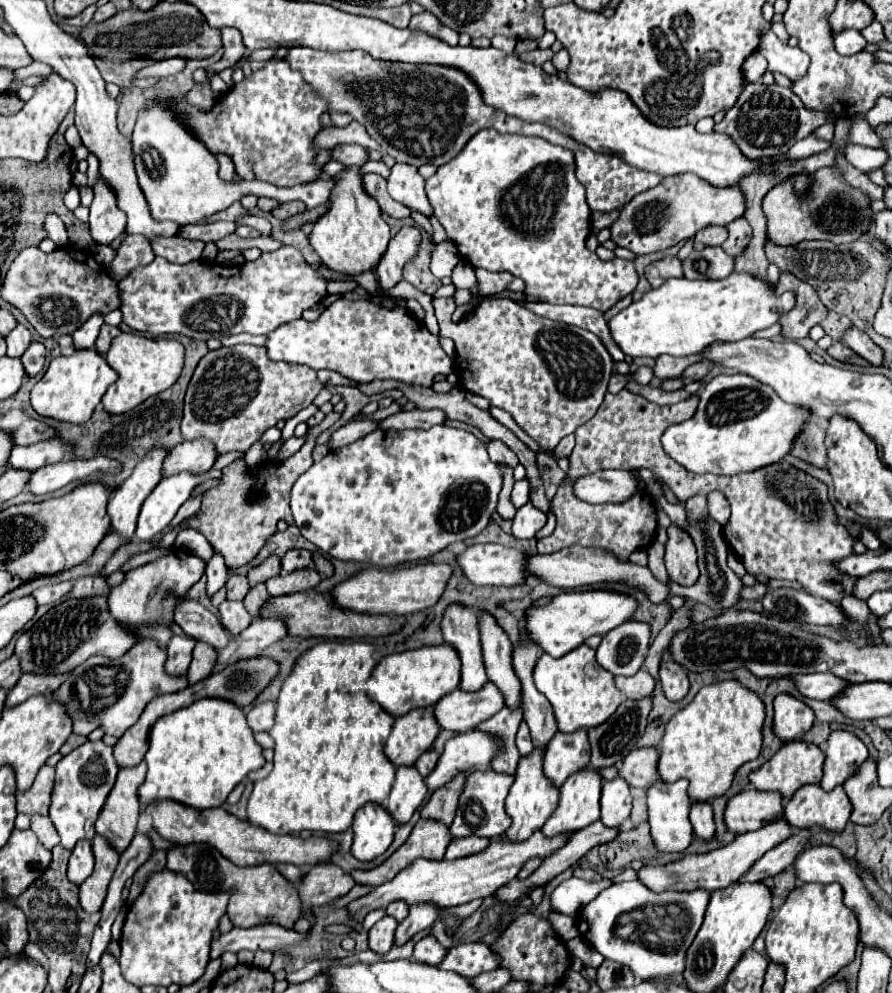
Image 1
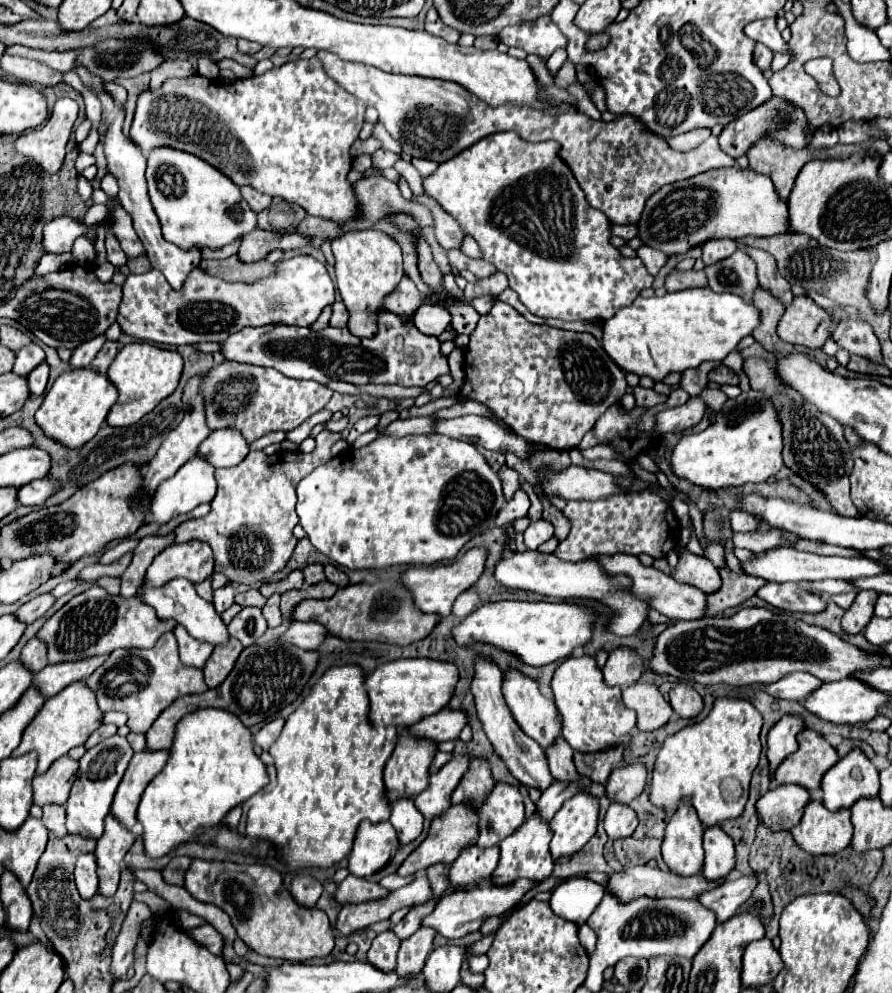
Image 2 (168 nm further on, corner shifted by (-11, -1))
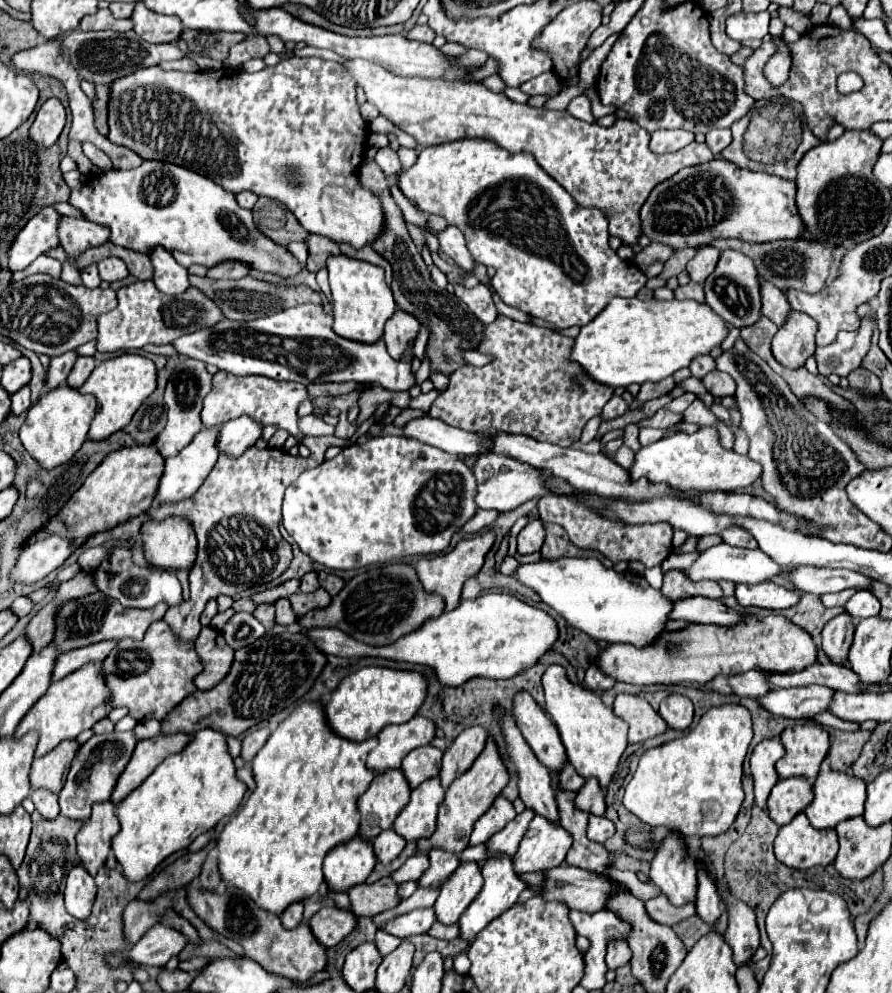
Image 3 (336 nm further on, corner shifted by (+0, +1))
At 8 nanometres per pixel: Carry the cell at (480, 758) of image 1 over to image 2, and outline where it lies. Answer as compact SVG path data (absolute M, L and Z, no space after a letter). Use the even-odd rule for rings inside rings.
M468 753L454 757L438 773L430 775L428 787L414 799L416 807L422 811L426 819L434 819L450 807L450 795L460 783L462 775L470 769L470 761L472 761L472 755Z

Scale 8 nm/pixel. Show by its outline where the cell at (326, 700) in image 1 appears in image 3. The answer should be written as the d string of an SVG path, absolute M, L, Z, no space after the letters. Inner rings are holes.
M319 701L299 705L285 721L281 721L265 747L253 757L251 771L257 785L255 791L241 811L225 825L217 841L217 867L223 885L241 889L257 903L257 907L275 915L281 915L291 903L315 895L323 883L323 857L333 847L353 839L359 831L357 799L367 791L375 777L375 773L365 767L365 759L375 745L375 737L363 743L337 737L329 729Z

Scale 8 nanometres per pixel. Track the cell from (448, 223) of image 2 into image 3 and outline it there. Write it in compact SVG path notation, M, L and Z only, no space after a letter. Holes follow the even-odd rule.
M449 225L445 231L441 231L439 233L439 245L467 275L471 275L475 271L475 259L469 253L465 237L457 227Z

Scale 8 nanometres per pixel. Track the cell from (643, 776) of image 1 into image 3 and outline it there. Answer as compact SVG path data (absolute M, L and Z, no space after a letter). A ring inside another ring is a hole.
M587 779L585 785L575 795L575 807L579 811L591 813L591 815L603 815L605 813L605 791L599 789L597 779Z

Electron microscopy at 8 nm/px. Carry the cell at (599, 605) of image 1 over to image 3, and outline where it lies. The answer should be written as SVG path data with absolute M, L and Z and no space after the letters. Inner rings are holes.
M483 593L475 599L465 599L453 611L427 619L417 631L401 637L385 647L371 647L355 641L337 629L305 631L325 655L337 657L383 657L429 667L443 687L461 687L475 677L509 679L537 663L559 637L557 623L541 609L531 607L507 593Z

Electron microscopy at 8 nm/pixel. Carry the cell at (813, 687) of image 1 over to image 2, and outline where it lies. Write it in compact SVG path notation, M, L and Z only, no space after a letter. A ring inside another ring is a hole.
M788 673L780 681L764 685L762 689L766 693L772 693L772 697L778 697L778 699L804 701L810 693L820 689L822 683L824 681L820 681L818 677L812 677L810 673Z

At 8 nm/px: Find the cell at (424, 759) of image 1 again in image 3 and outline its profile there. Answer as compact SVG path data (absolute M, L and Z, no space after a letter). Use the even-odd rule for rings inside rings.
M425 745L425 747L417 747L413 749L401 763L401 771L409 783L411 789L419 787L423 781L433 779L439 775L441 771L441 755L443 751L439 751L433 745Z

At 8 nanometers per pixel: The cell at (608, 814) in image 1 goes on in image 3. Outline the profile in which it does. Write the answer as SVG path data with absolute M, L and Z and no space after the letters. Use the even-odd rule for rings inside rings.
M591 815L589 817L589 823L587 823L587 837L595 843L605 843L609 837L613 837L615 833L615 825L607 819L607 817L595 817Z

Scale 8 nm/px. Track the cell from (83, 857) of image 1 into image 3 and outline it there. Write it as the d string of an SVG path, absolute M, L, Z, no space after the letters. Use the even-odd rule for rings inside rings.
M73 867L65 885L65 909L75 919L87 919L91 915L91 907L95 903L97 887L93 877L83 867Z

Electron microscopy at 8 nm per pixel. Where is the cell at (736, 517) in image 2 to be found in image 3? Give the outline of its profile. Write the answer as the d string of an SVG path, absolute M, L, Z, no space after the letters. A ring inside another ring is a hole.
M725 531L725 535L721 535L725 543L729 543L731 547L741 547L741 549L757 549L757 541L745 533L745 531Z

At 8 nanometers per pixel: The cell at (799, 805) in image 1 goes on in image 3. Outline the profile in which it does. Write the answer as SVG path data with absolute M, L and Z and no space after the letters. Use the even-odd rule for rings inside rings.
M799 813L789 825L779 829L773 851L779 863L793 869L831 865L837 855L837 833L817 831L805 813Z

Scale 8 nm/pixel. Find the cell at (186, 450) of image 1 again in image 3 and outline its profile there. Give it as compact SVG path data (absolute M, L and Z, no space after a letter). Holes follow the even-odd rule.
M241 415L239 419L227 421L221 429L219 451L231 453L235 457L243 455L245 449L253 447L255 441L261 437L261 431L263 431L263 427L249 415Z

